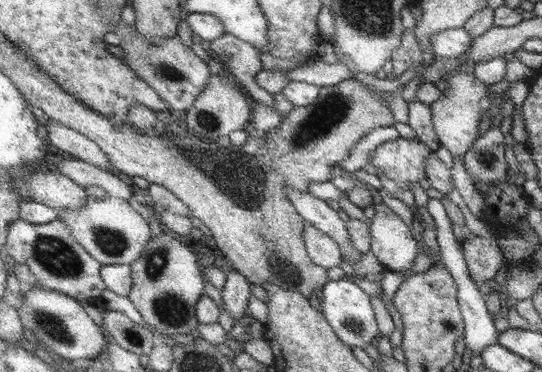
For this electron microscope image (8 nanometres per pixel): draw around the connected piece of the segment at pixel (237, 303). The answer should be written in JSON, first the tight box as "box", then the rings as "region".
{"box":[221,270,251,321],"region":[[[228,270],[226,282],[221,288],[223,306],[229,316],[235,321],[243,318],[247,309],[247,303],[251,298],[251,288],[249,280],[237,270]]]}

